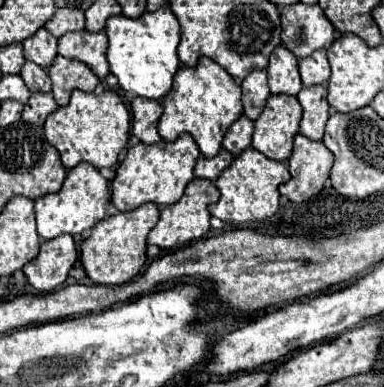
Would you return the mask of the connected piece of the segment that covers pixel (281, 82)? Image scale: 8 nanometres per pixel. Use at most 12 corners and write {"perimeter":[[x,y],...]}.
{"perimeter":[[279,45],[267,75],[273,95],[303,87],[297,59]]}

